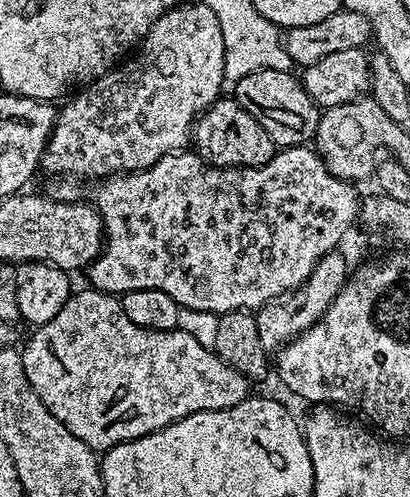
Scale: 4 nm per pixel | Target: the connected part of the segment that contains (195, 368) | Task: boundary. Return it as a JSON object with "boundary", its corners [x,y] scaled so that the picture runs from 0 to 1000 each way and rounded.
{"boundary":[[[224,575],[210,581],[210,588],[180,586],[154,624],[144,624],[124,648],[98,654],[83,666],[90,670],[63,688],[51,720],[66,767],[102,803],[105,815],[212,897],[229,905],[263,905],[478,829],[554,825],[607,803],[610,767],[583,753],[583,744],[537,724],[520,702],[485,696],[466,672],[329,656],[329,648],[300,632],[300,616],[283,594],[239,588]]]}

